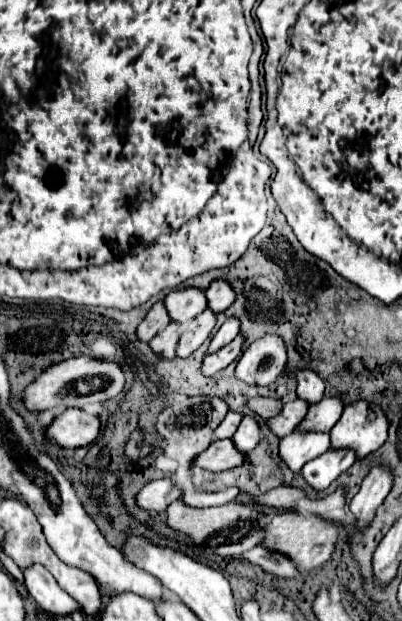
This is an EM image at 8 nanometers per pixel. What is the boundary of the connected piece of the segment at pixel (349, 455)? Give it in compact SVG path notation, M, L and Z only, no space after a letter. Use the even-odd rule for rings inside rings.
M327 450L327 454L307 462L301 470L305 482L315 490L327 490L355 462L353 450Z

